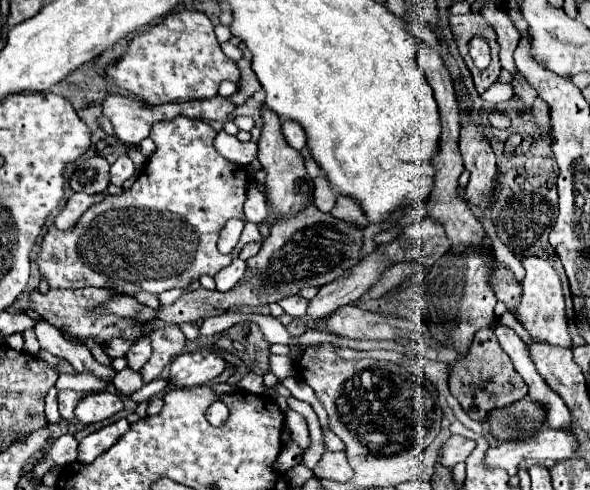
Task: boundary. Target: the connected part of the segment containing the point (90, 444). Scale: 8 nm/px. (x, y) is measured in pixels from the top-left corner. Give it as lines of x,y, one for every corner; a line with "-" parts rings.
119,419
117,423
111,423
91,435
87,435
81,443
79,443
79,461
81,463
91,463
95,461
101,453
105,453
109,447
113,447
117,443
117,439
121,435
125,435
129,431
129,421
127,419

